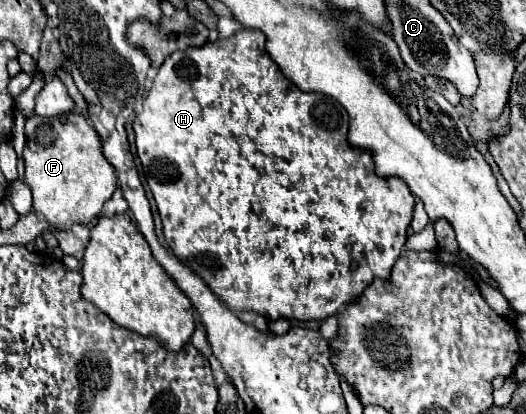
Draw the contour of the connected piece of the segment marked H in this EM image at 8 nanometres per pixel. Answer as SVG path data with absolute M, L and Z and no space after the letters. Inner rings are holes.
M240 28L226 40L206 42L200 48L192 46L188 50L172 52L160 66L144 100L144 108L134 118L132 128L136 134L136 148L144 168L144 178L156 200L168 246L180 262L190 266L196 274L200 274L200 278L204 278L204 282L208 282L208 288L230 310L250 310L270 320L324 320L334 316L342 304L356 300L374 278L386 280L390 276L390 270L406 242L406 228L412 220L412 192L408 186L402 186L400 178L392 178L392 184L388 184L386 178L380 178L374 172L372 156L348 142L348 112L342 104L324 94L316 96L316 92L302 92L296 84L284 78L279 66L267 53L266 36L260 30Z

